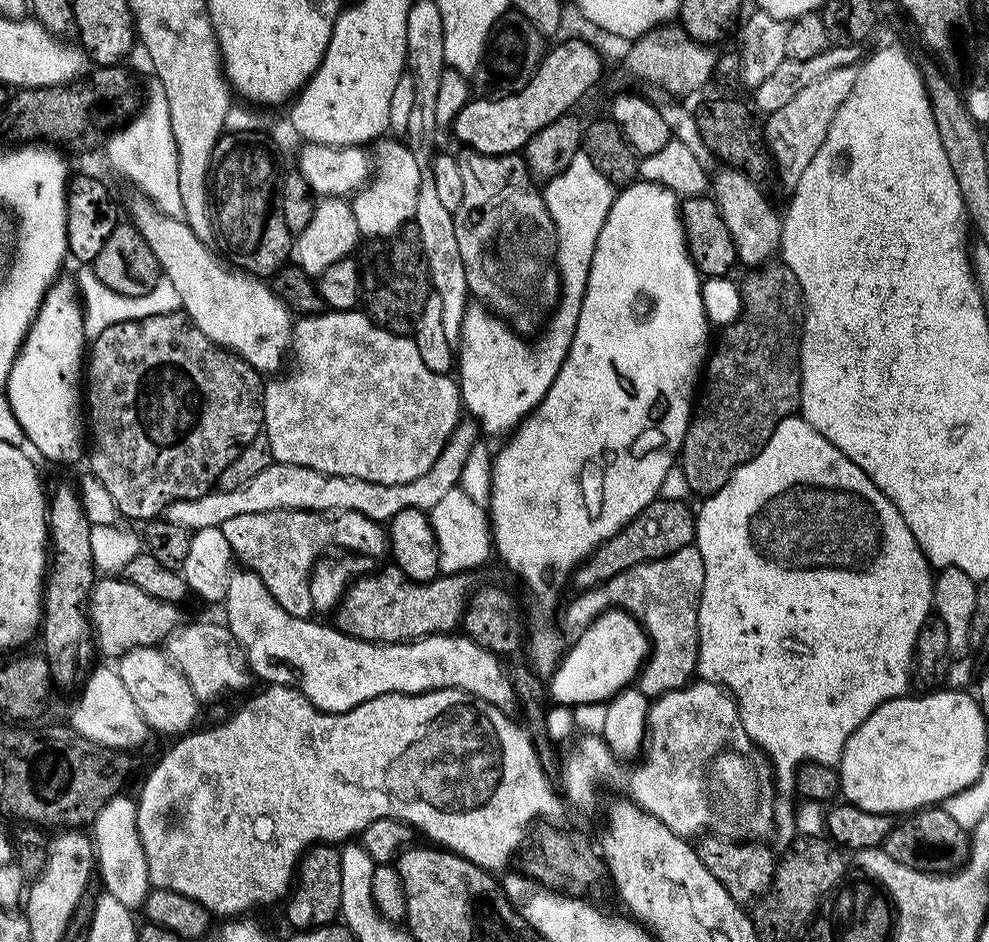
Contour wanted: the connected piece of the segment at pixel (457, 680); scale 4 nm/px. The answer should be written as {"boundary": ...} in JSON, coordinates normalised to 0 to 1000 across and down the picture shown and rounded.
{"boundary":[[[250,605],[236,606],[231,615],[224,644],[231,653],[229,665],[246,688],[254,717],[264,718],[271,726],[288,726],[290,730],[300,730],[319,752],[328,756],[352,756],[366,745],[374,745],[374,741],[382,741],[395,735],[420,737],[438,735],[444,730],[462,730],[474,735],[487,741],[487,745],[495,745],[495,749],[499,749],[505,756],[518,758],[524,752],[522,734],[507,697],[483,686],[483,682],[468,673],[428,675],[426,679],[414,679],[406,684],[382,684],[374,679],[362,679],[351,675],[340,665],[334,667],[330,662],[323,662],[320,656],[289,652],[289,648],[285,648],[285,643],[281,643],[281,639],[277,639],[277,635],[269,626],[265,614]]]}

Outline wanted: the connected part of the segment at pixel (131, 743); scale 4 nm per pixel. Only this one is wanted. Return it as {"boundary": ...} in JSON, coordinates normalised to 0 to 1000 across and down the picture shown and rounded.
{"boundary":[[[94,708],[80,735],[81,740],[73,752],[73,764],[71,764],[71,772],[79,779],[108,794],[122,796],[134,796],[133,794],[149,788],[150,781],[152,782],[151,771],[144,762],[140,749],[135,749],[135,741],[131,741],[131,732],[127,732],[116,708]]]}

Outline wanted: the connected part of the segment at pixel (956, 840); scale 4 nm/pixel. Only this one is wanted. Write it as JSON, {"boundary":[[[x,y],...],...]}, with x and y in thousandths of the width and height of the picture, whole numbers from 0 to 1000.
{"boundary":[[[952,856],[931,858],[915,865],[911,873],[903,874],[899,887],[892,897],[896,907],[904,911],[904,915],[912,915],[917,921],[927,921],[930,926],[954,928],[964,920],[967,908],[978,901],[981,896],[980,884]]]}

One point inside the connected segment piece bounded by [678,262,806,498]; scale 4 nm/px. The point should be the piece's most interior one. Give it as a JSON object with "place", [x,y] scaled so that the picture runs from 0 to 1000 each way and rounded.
{"place":[759,404]}

